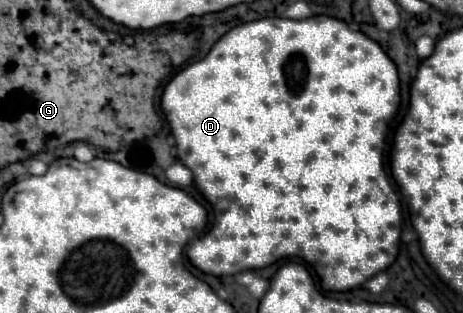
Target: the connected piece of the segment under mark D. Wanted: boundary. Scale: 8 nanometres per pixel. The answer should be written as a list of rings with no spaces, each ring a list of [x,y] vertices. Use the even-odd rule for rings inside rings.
[[[265,17],[259,21],[243,23],[225,33],[213,49],[197,63],[179,71],[165,87],[161,95],[161,111],[171,125],[175,137],[179,161],[191,169],[193,181],[203,197],[211,203],[215,223],[205,235],[195,239],[187,257],[193,267],[209,275],[235,275],[241,271],[263,269],[277,259],[301,259],[315,275],[325,291],[349,291],[363,285],[375,273],[385,271],[397,257],[397,245],[401,235],[401,207],[395,189],[383,169],[383,147],[387,125],[399,107],[399,77],[395,63],[383,53],[383,49],[359,31],[351,31],[347,23],[333,17],[309,17],[301,21]]]

